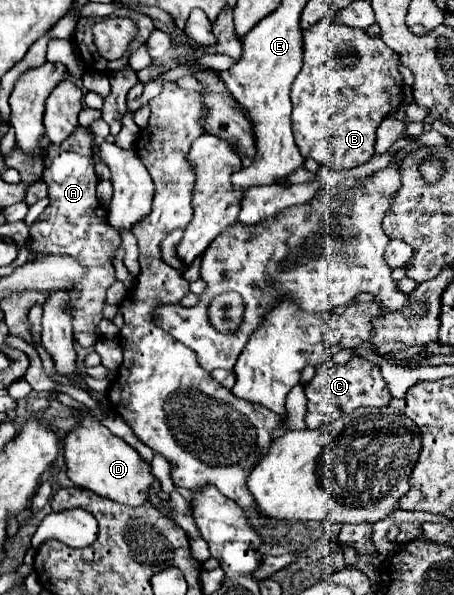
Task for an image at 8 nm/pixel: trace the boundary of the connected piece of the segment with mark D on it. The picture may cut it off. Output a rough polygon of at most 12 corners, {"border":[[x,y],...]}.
{"border":[[89,412],[63,438],[69,480],[127,506],[151,466]]}

